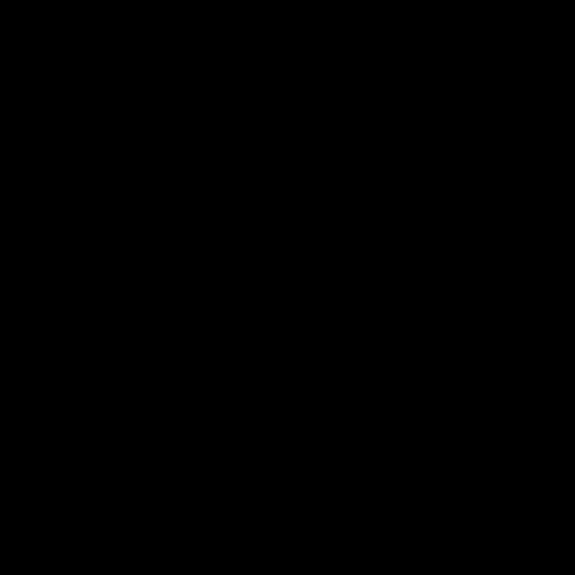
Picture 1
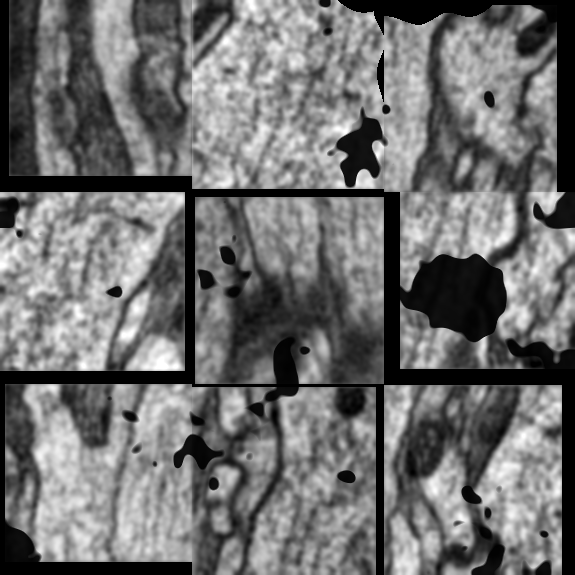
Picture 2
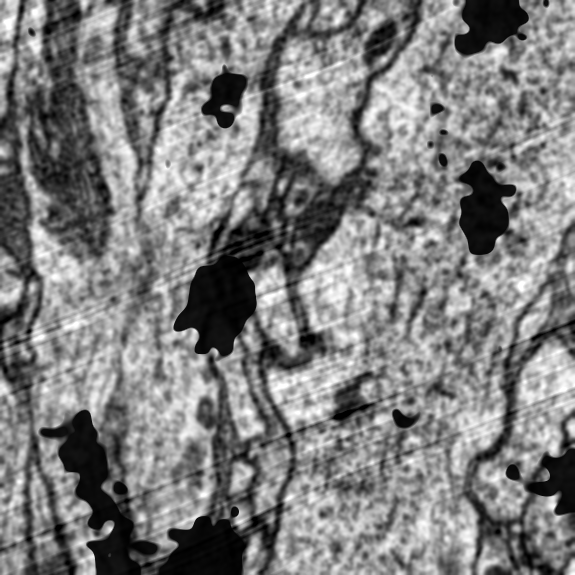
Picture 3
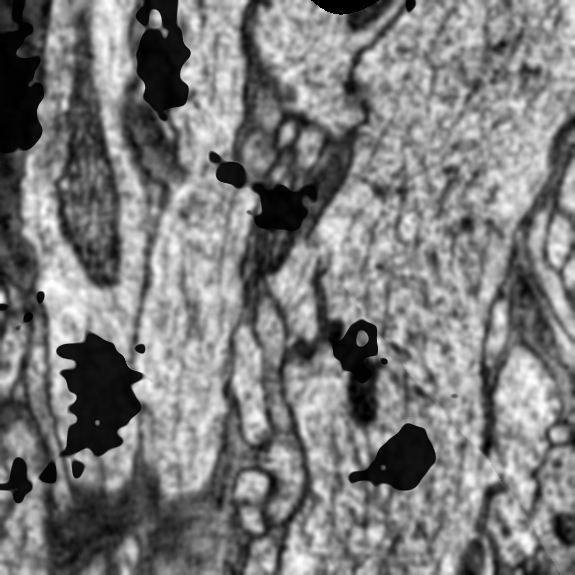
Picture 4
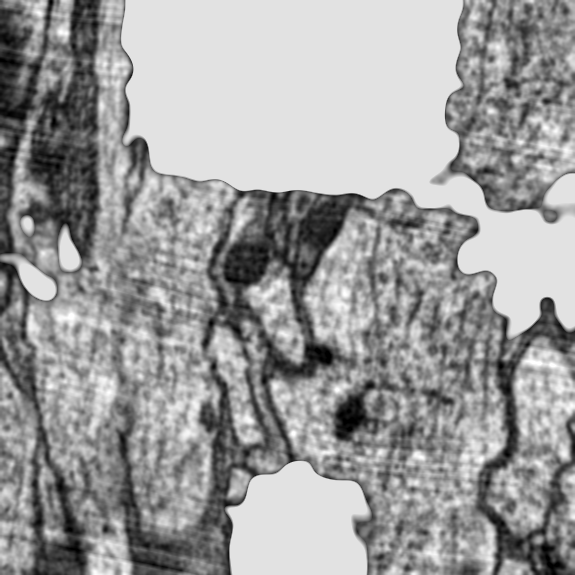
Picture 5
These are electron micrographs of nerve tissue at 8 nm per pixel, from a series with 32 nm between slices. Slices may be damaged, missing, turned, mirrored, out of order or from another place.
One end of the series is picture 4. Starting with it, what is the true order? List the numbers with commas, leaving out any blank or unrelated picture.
4, 2, 5, 3

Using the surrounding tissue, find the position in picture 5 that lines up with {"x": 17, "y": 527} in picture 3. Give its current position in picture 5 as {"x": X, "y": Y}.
{"x": 28, "y": 521}

